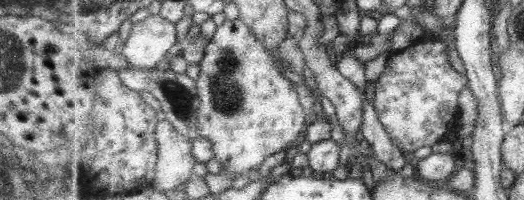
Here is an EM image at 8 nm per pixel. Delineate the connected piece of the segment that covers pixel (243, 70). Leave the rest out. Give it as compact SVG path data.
M242 19L225 20L206 44L205 55L197 60L200 75L197 80L201 110L199 110L200 137L212 143L214 159L222 164L222 172L233 180L238 175L248 176L250 170L258 170L262 162L280 151L288 152L288 144L307 128L306 116L294 83L278 68L276 56L258 40L256 33Z

